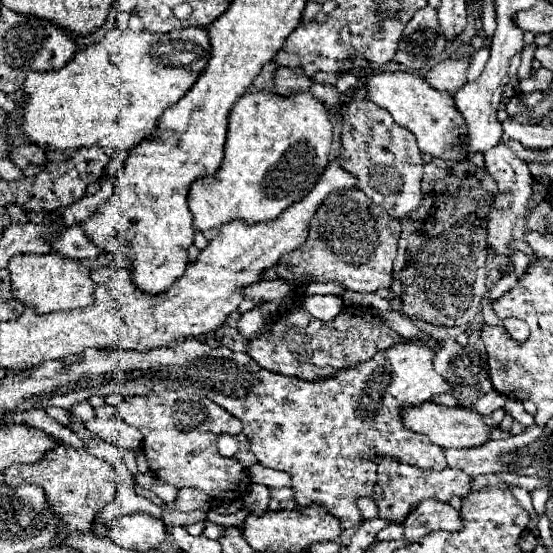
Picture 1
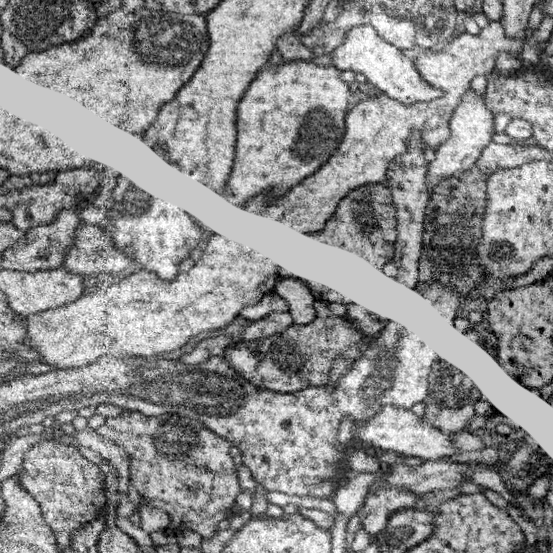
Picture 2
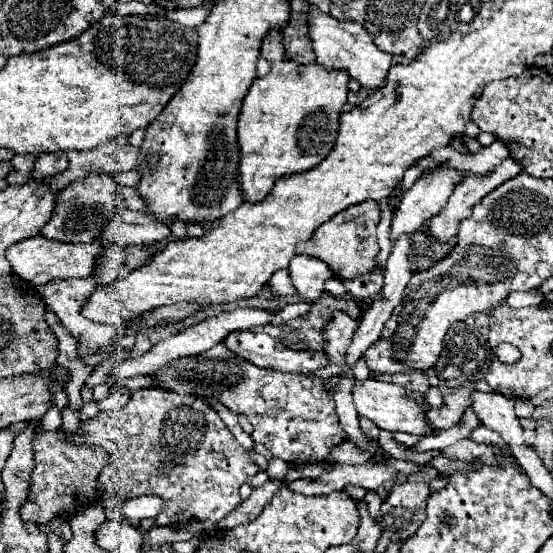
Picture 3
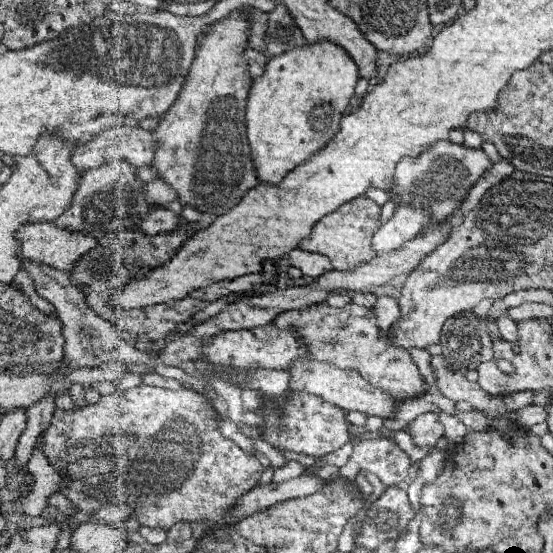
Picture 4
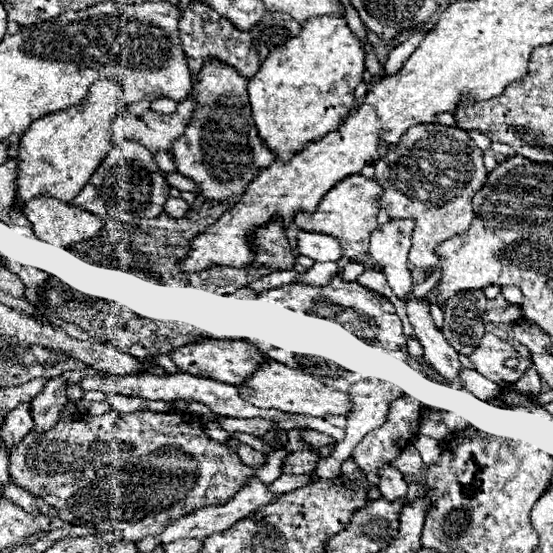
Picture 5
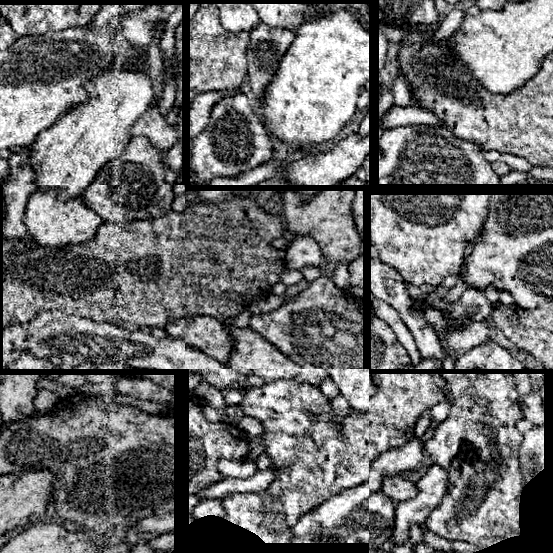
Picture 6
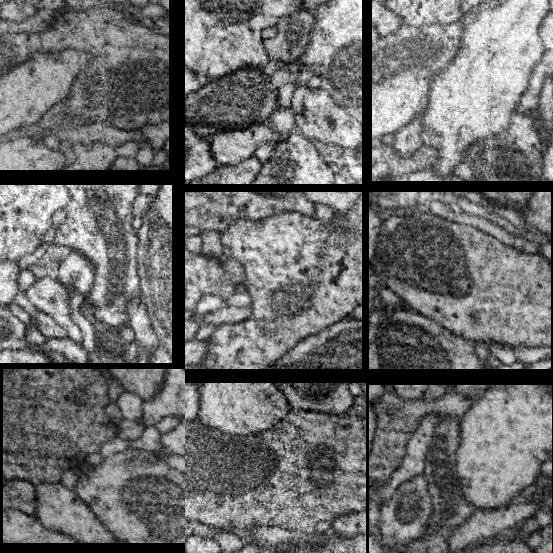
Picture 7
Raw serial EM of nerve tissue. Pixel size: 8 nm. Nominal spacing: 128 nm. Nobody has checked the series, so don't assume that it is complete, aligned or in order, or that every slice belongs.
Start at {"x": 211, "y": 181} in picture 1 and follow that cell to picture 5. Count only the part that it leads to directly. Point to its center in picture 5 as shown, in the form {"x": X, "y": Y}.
{"x": 306, "y": 88}

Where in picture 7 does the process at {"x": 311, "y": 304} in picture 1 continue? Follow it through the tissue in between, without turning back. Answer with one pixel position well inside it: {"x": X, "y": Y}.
{"x": 131, "y": 407}

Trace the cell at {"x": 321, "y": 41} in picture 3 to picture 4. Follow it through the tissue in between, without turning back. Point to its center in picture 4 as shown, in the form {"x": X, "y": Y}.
{"x": 319, "y": 22}

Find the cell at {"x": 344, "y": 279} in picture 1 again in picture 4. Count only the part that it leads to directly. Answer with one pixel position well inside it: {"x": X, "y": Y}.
{"x": 345, "y": 237}

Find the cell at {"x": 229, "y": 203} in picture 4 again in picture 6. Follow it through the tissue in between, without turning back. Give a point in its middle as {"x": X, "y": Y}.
{"x": 236, "y": 142}

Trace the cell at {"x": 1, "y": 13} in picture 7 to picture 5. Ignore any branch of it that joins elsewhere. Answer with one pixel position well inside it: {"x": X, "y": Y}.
{"x": 19, "y": 424}

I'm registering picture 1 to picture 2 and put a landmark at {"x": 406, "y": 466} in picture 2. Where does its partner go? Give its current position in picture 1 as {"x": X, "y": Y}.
{"x": 419, "y": 448}

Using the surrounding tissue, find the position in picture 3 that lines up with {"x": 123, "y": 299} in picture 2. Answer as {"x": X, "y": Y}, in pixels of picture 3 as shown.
{"x": 135, "y": 282}

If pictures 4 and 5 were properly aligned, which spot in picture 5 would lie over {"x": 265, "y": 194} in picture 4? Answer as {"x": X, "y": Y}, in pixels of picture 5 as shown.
{"x": 267, "y": 187}

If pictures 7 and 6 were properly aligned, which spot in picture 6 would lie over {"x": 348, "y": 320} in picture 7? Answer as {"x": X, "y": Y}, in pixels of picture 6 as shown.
{"x": 359, "y": 488}

